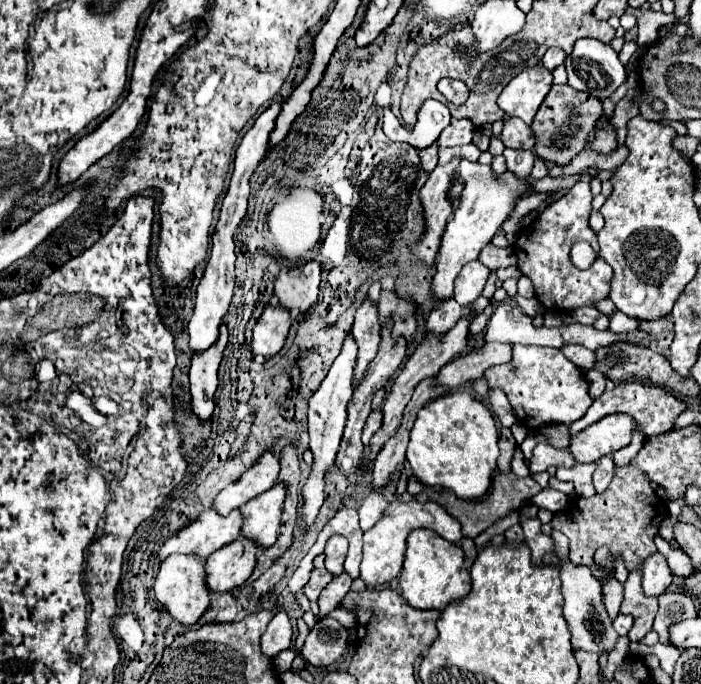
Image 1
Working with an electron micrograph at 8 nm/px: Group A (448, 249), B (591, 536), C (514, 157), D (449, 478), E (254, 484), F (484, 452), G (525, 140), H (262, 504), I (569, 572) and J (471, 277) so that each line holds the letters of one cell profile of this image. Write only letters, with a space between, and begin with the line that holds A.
A
B
C
D F
E
G
H
I
J

